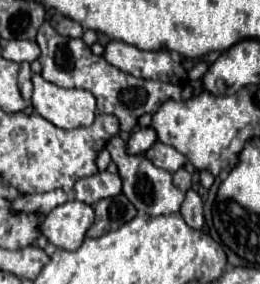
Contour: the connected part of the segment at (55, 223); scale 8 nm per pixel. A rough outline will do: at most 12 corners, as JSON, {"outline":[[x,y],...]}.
{"outline":[[67,201],[43,223],[55,247],[75,251],[95,221],[91,205]]}

